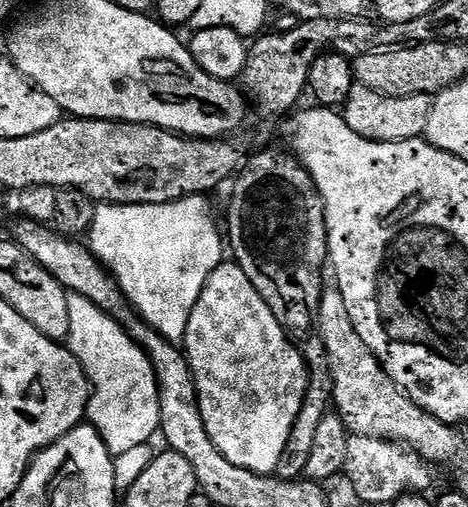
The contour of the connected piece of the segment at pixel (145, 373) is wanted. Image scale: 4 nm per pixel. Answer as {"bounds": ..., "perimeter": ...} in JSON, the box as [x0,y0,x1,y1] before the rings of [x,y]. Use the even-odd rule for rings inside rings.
{"bounds":[66,294,160,456],"perimeter":[[[72,294],[68,303],[70,332],[66,345],[79,360],[88,378],[90,397],[87,421],[100,433],[106,448],[114,456],[149,445],[160,428],[160,385],[156,382],[155,372],[149,368],[148,355],[141,351],[112,315],[105,314],[90,300],[80,294]],[[112,346],[120,349],[128,370],[112,370]]]}

